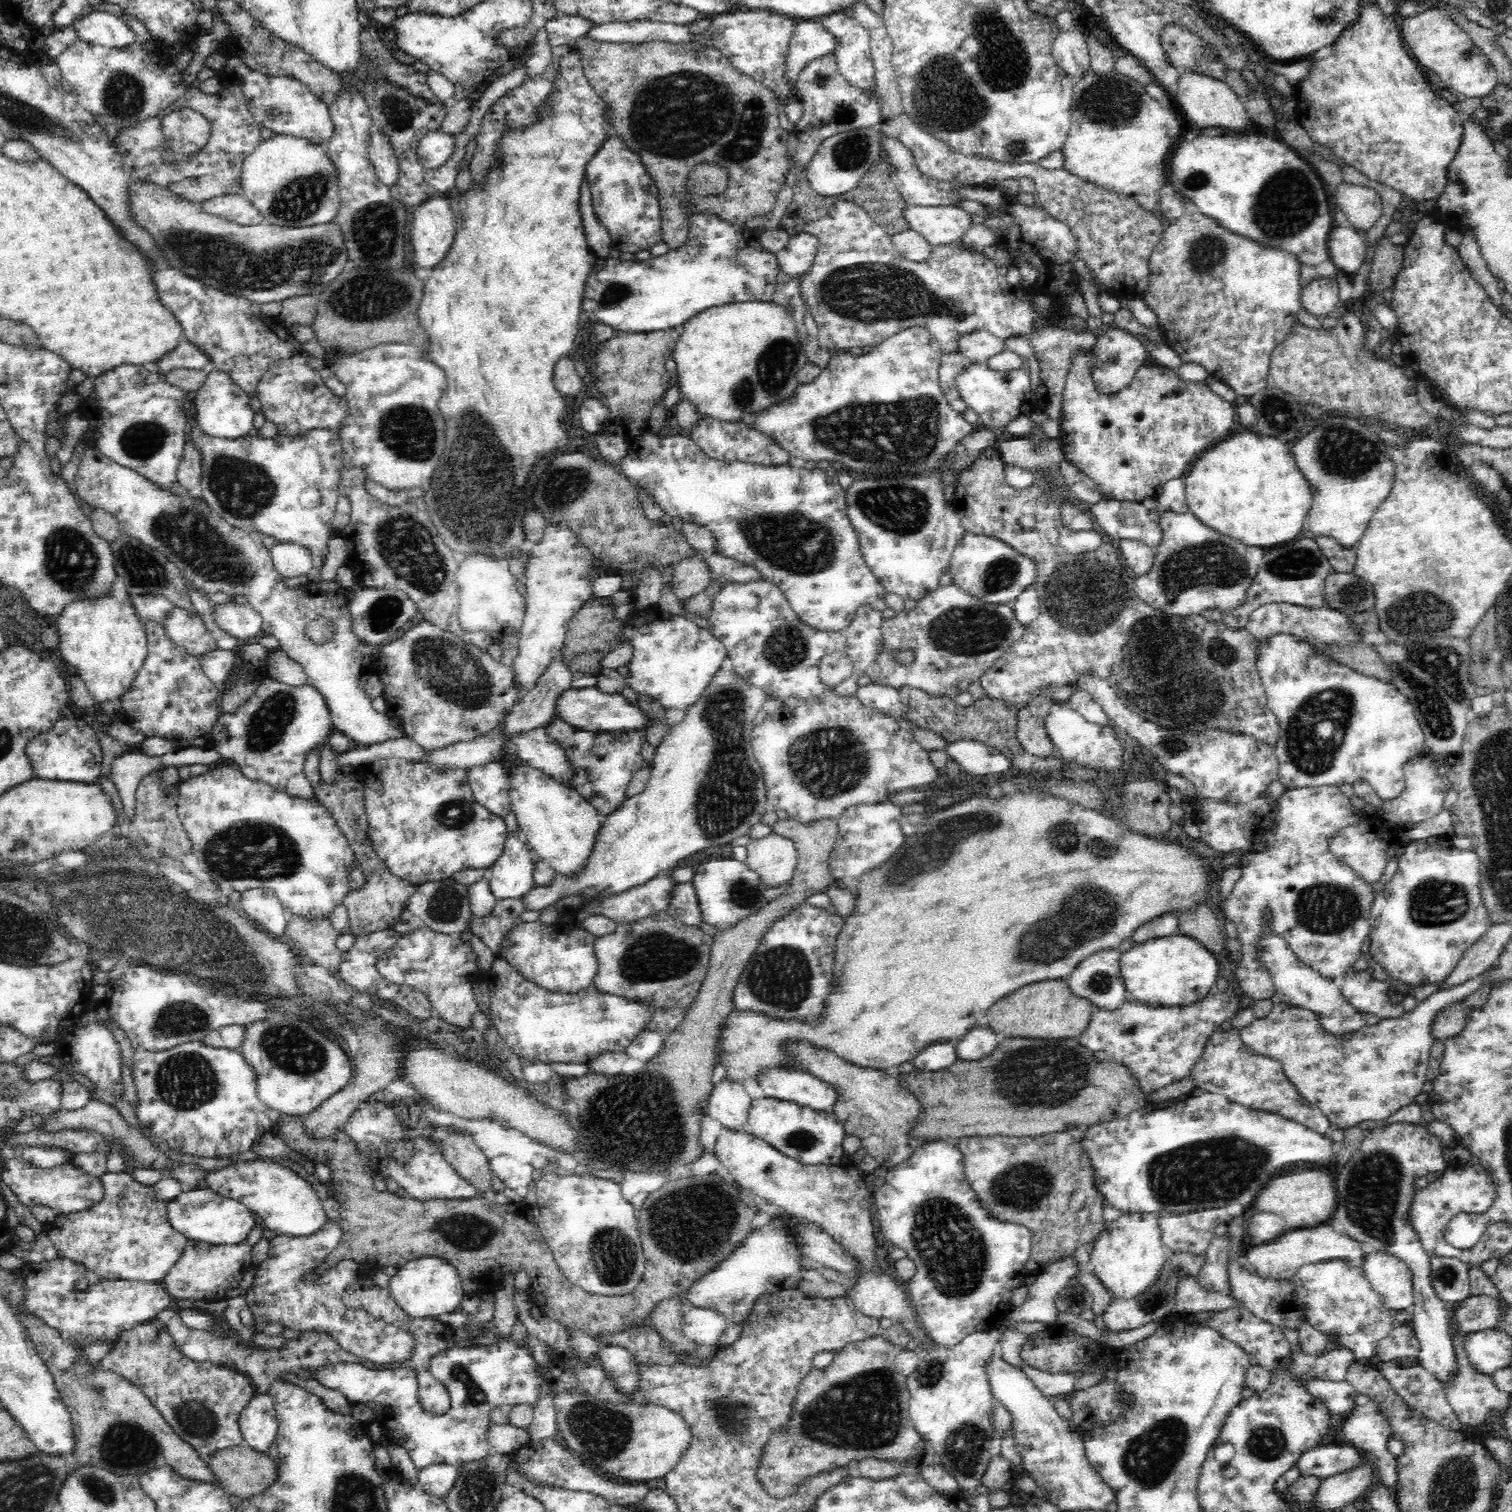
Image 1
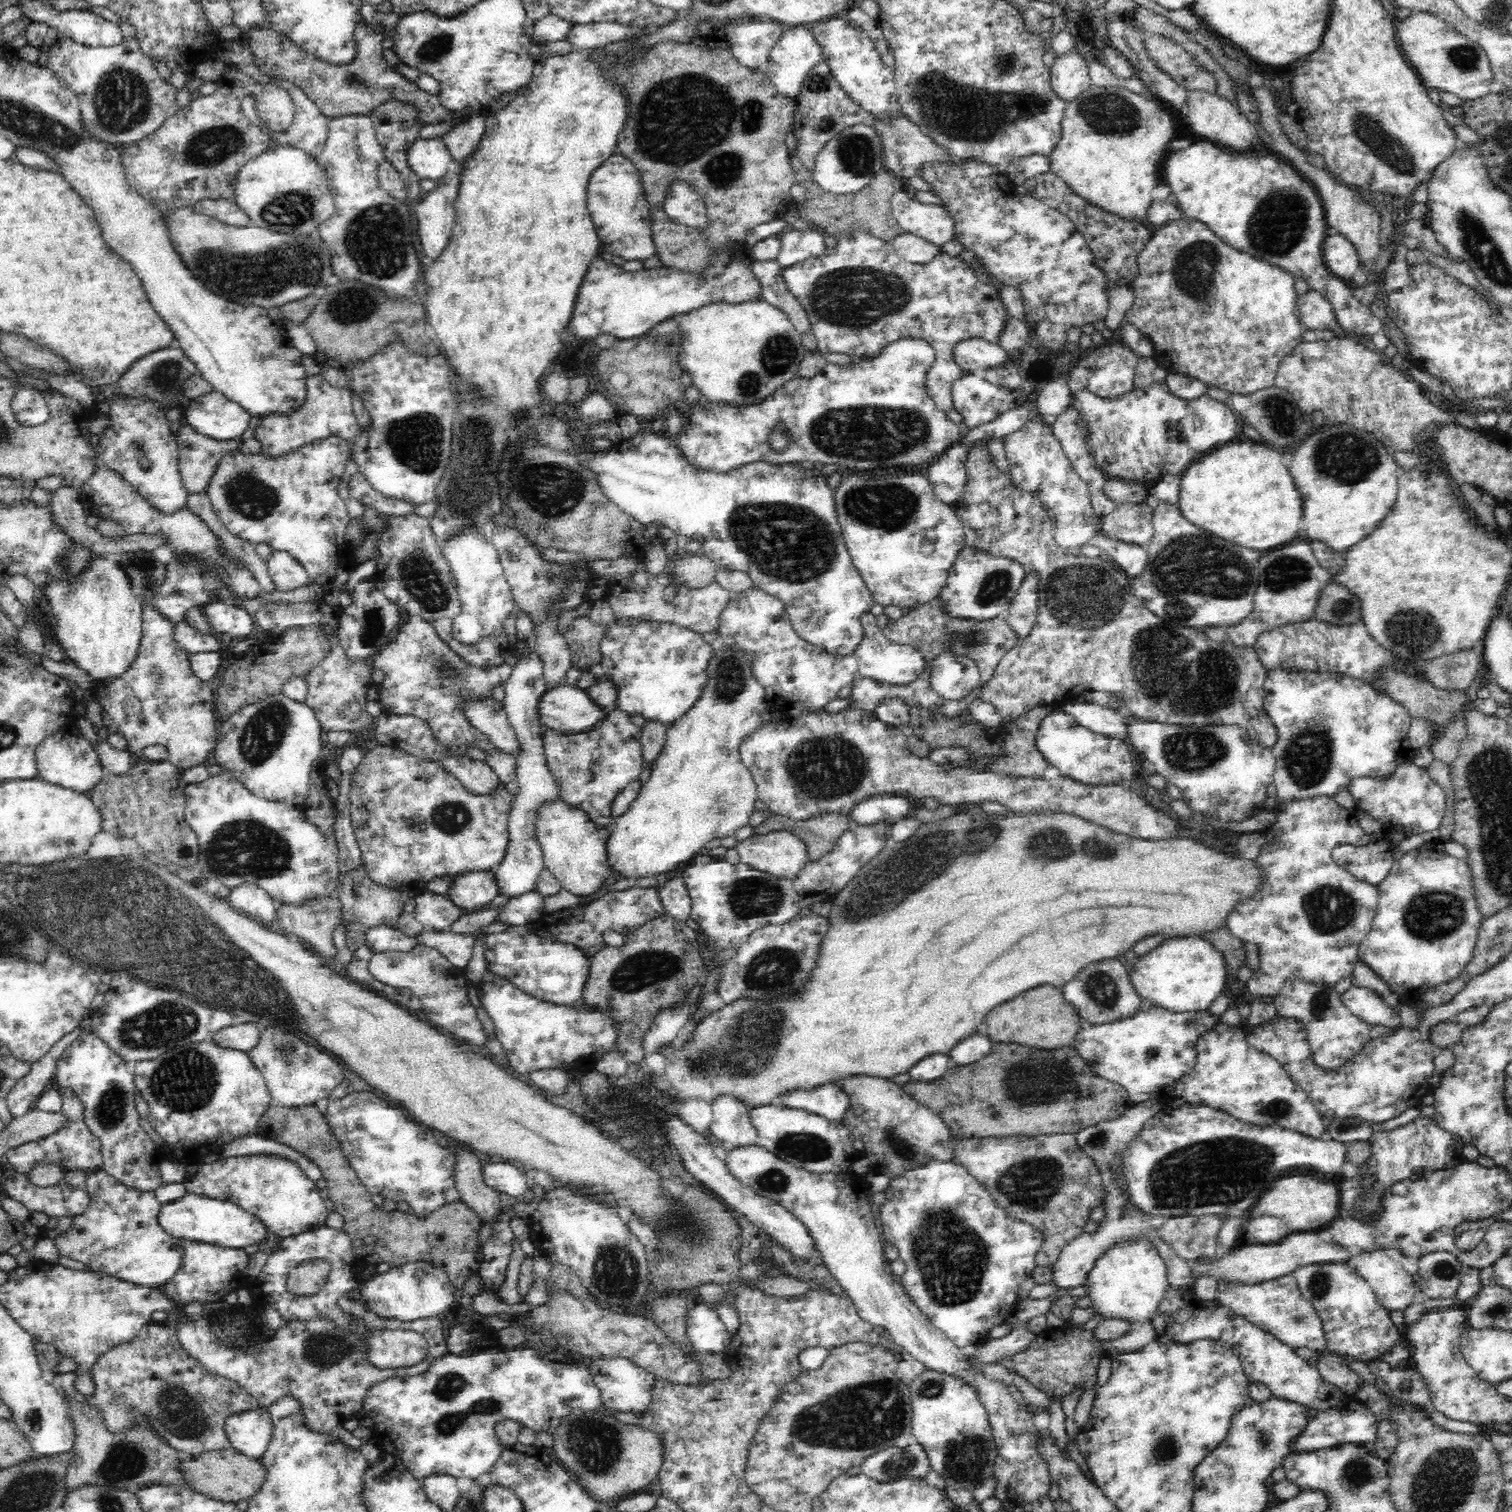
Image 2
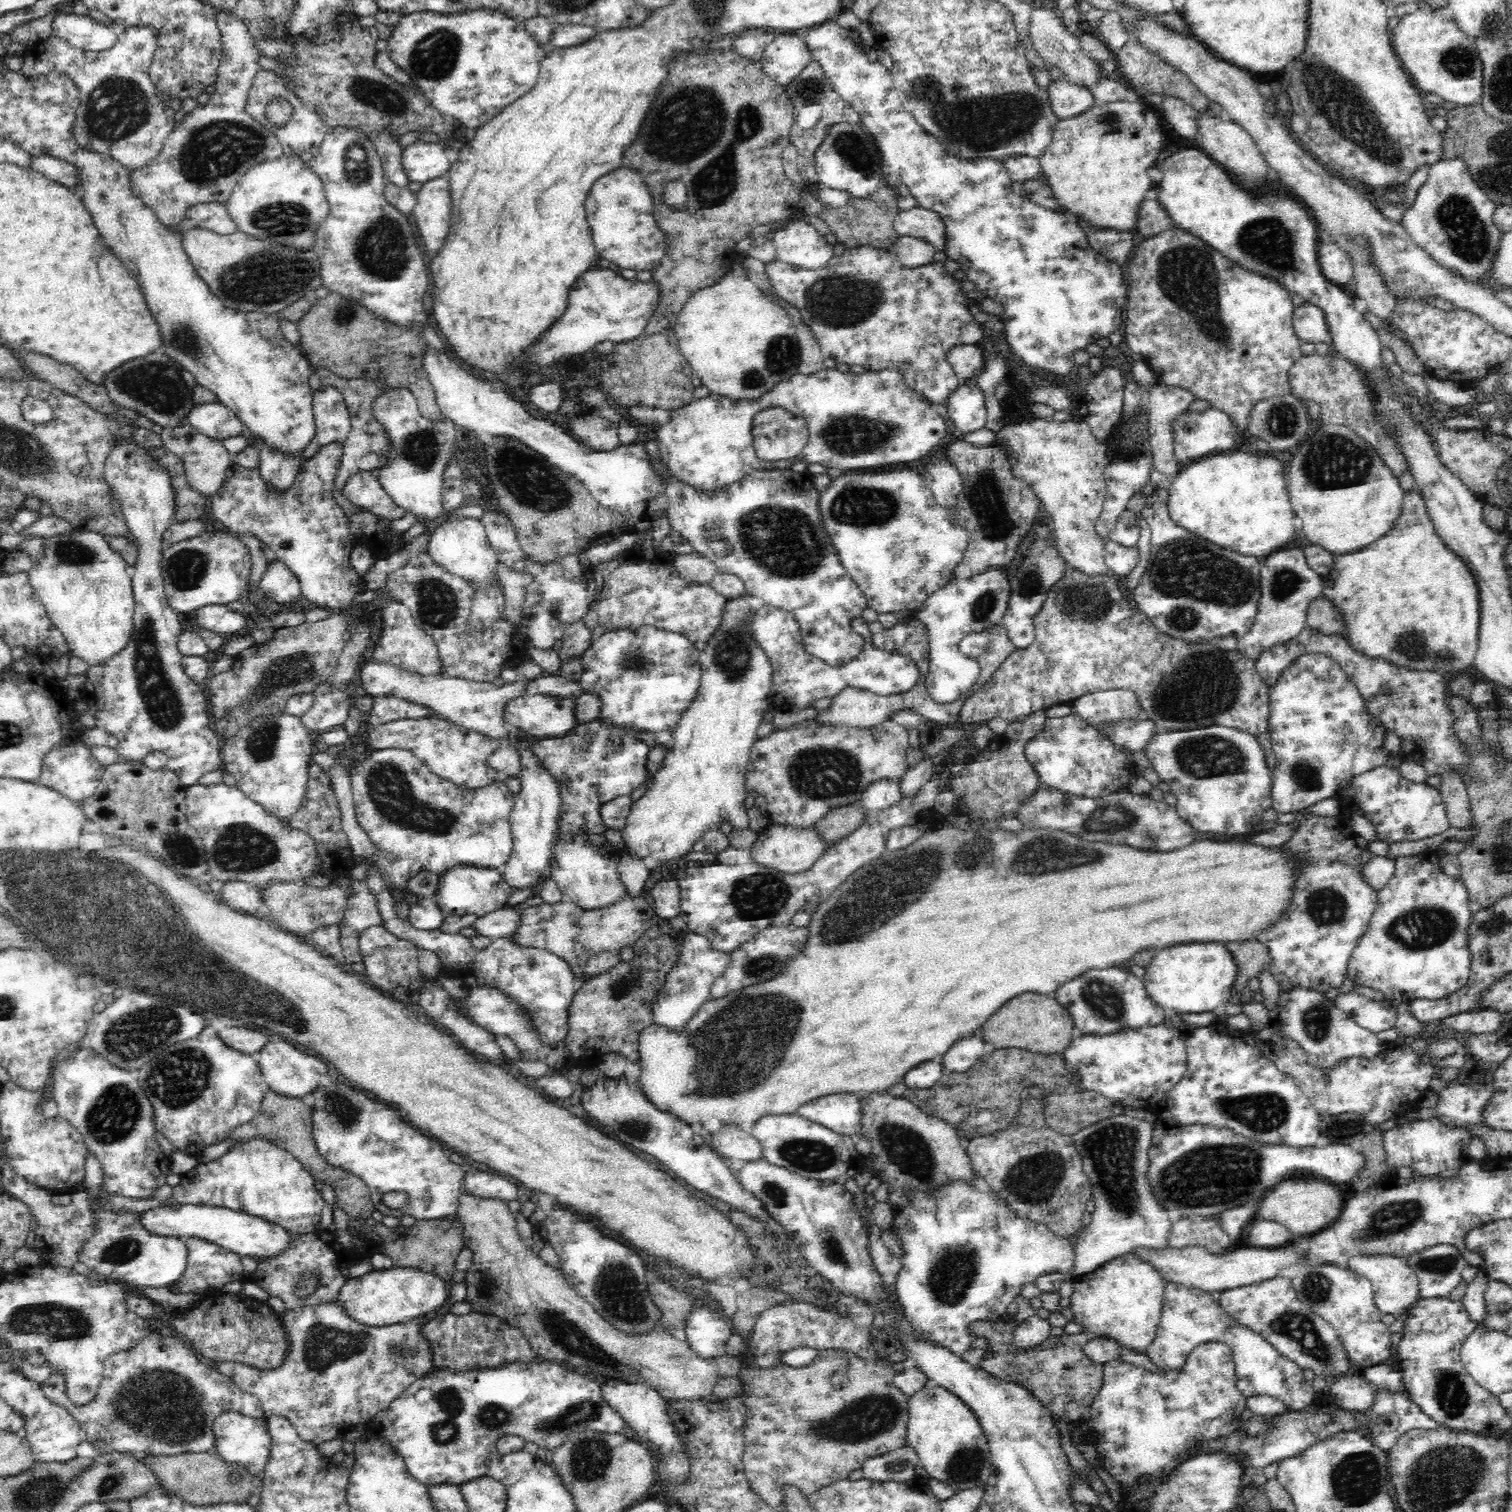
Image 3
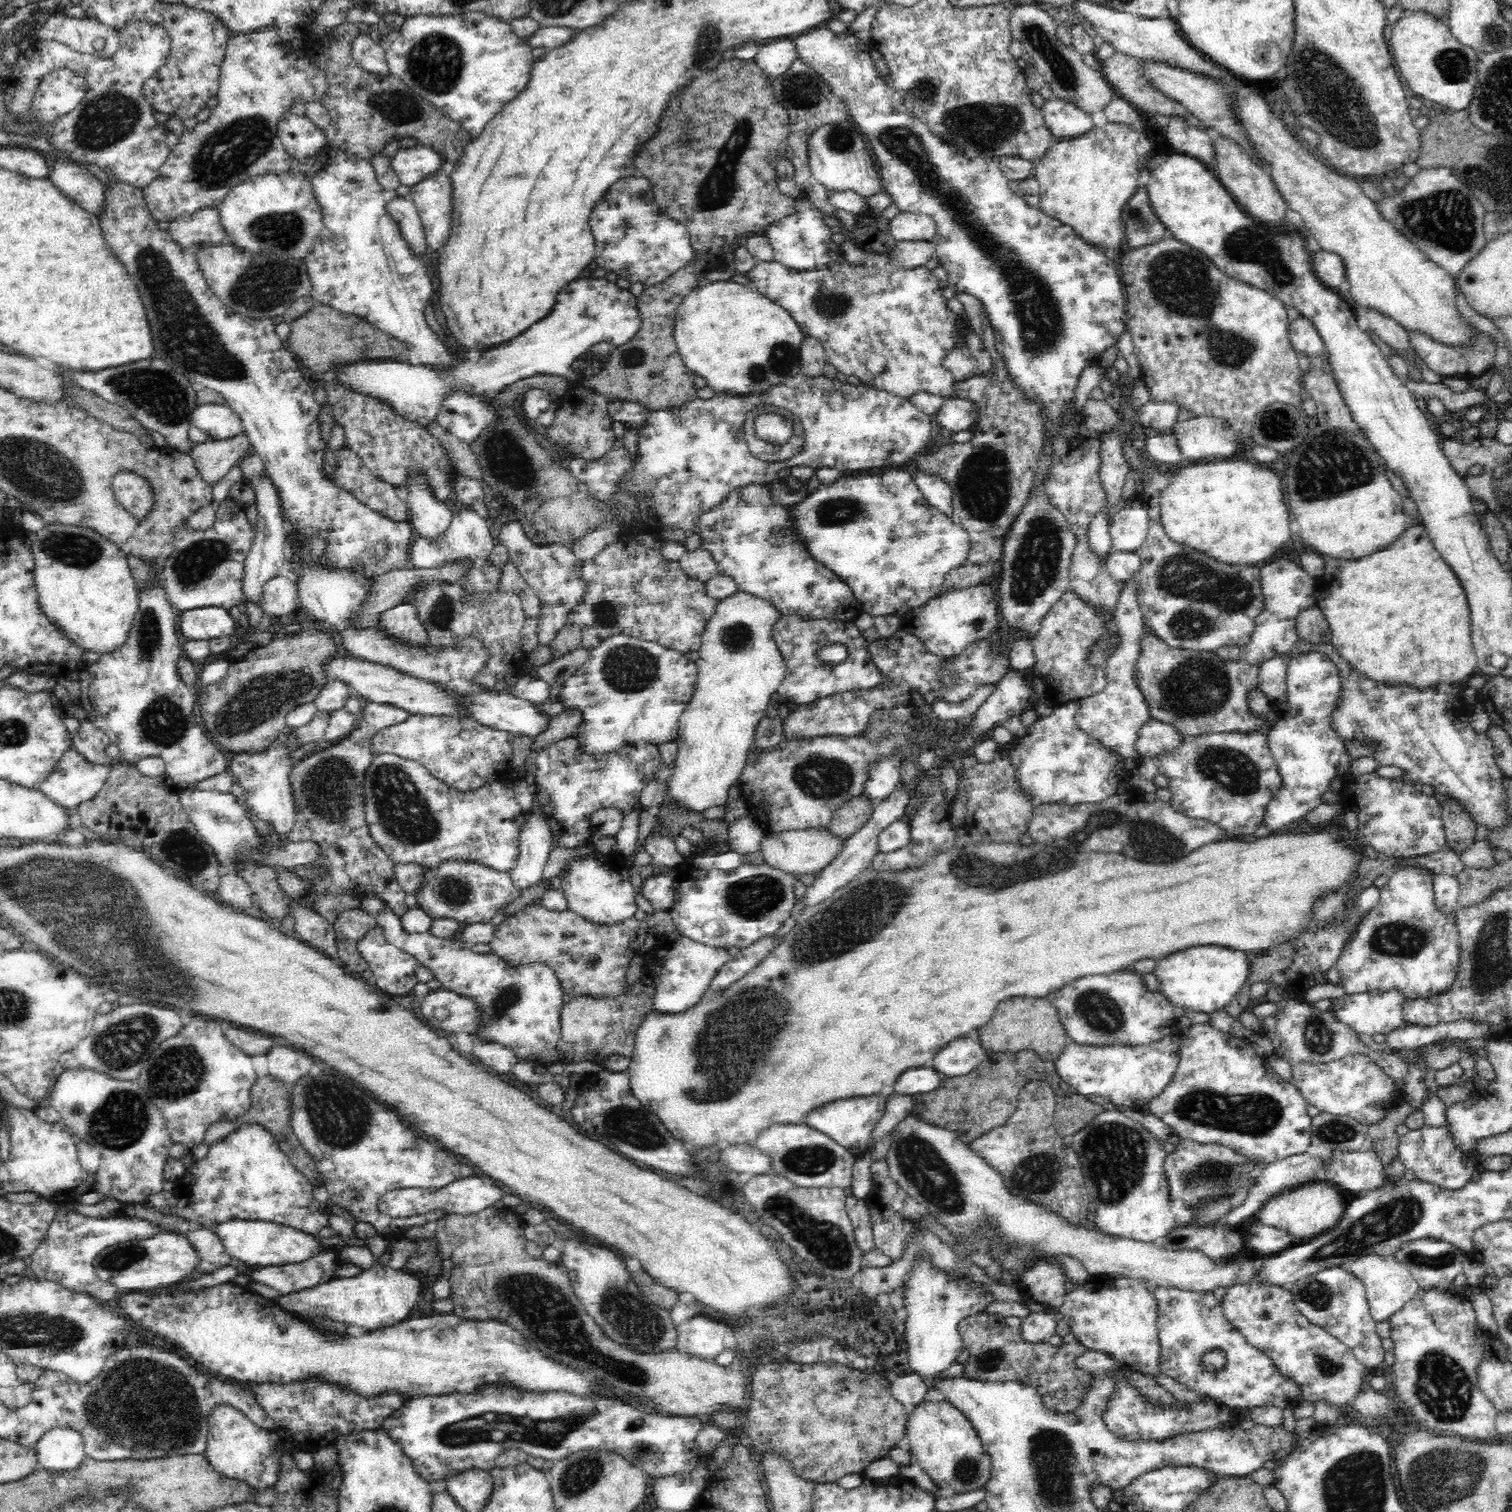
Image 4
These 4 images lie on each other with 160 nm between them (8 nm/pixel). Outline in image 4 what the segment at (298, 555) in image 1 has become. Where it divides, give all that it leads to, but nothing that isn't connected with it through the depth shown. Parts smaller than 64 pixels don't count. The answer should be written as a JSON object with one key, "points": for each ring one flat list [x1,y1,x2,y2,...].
{"points":[[278,574,264,584,259,604,264,613,277,619,298,608,297,597,296,582]]}

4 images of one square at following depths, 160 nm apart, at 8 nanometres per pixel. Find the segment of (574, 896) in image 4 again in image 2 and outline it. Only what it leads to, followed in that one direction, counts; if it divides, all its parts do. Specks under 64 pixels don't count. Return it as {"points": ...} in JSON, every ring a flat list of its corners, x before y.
{"points":[[562,797,542,802,535,812,535,823,536,830,534,833,536,833,536,840,543,852,543,866,550,869,550,872,558,879,561,888,580,897,596,893,611,873,605,858,609,827,599,826,586,811,580,807,572,806]]}

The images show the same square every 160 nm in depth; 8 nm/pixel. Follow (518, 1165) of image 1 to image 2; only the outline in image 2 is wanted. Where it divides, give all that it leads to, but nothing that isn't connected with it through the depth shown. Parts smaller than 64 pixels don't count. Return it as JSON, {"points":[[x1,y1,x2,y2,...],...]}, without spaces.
{"points":[[490,1162,483,1167,484,1181,488,1185,498,1189,498,1192,506,1193,515,1198,522,1196,531,1185,530,1174,523,1167,510,1162]]}

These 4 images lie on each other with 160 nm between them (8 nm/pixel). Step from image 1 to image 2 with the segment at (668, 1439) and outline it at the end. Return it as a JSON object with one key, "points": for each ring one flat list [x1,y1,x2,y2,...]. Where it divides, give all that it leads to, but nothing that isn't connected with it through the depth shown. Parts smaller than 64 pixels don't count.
{"points":[[580,1407,572,1408,566,1413,553,1430,553,1449,557,1460,570,1474,578,1480,596,1500,614,1503,614,1500,632,1494,636,1490,642,1490,648,1486,664,1464,664,1438,662,1433,654,1429,648,1429,646,1425,622,1422,615,1414,604,1408,584,1410]]}

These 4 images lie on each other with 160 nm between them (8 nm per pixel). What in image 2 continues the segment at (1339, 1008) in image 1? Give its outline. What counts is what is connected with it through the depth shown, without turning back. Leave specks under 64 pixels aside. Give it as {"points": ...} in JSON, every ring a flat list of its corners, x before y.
{"points":[[1290,975,1273,1000,1278,1015,1300,1019,1307,1027,1308,1041,1317,1066,1325,1070,1336,1070,1344,1065,1369,1039,1374,1037,1371,1026,1350,1012,1343,1005,1341,994,1332,985,1308,982,1296,975]]}

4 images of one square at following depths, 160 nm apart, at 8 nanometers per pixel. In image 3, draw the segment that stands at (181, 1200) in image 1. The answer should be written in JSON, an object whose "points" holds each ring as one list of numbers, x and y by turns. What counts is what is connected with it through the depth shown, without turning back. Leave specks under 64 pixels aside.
{"points":[[200,1203,162,1205,143,1212,139,1222,152,1234,171,1236,186,1241,188,1238,200,1238,213,1242,242,1256,250,1256,256,1260,265,1259,278,1254,294,1238,284,1228,265,1221,260,1217,230,1209,225,1206,210,1206]]}

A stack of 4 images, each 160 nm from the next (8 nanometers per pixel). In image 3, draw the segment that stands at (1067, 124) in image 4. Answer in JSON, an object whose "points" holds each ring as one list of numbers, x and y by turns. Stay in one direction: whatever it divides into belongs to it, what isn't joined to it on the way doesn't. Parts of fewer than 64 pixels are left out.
{"points":[[1060,76,1058,80,1052,80,1047,88,1050,103,1054,113,1060,118,1072,118,1074,114,1080,114,1088,110,1095,102,1091,88]]}

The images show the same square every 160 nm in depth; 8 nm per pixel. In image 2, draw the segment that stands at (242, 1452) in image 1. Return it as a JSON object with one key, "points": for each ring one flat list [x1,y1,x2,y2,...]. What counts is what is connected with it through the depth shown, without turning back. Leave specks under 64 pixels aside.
{"points":[[232,1447,198,1454,193,1459,183,1460,182,1467,186,1473,184,1482,210,1498,224,1502,251,1499,267,1478,266,1467,260,1459,250,1458]]}

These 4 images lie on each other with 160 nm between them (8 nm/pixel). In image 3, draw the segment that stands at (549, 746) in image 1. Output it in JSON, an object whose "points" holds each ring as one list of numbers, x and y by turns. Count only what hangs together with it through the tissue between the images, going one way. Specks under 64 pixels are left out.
{"points":[[374,660,361,666,360,675,357,677,361,684,362,693,372,698,395,695,399,698,424,703,428,705,428,708,435,710,435,715,441,719,479,732,492,740,504,740,504,738,508,740,510,729,506,727,503,709,509,701,522,696,522,692,528,691,532,687,528,684,528,680,520,679,514,683,497,687,493,683,448,677,445,674,418,676,396,666,380,664]]}

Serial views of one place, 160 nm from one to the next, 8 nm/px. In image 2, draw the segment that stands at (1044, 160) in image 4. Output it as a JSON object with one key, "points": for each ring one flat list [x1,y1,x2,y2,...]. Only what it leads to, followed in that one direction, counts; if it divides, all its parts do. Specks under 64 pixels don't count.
{"points":[[1091,85,1070,100,1062,119,1063,136,1050,154,1050,171,1063,178,1070,189,1121,218,1145,220,1152,205,1152,190,1160,184,1160,168,1170,142,1175,141,1177,122,1174,114,1162,102,1147,99,1120,86,1096,88]]}

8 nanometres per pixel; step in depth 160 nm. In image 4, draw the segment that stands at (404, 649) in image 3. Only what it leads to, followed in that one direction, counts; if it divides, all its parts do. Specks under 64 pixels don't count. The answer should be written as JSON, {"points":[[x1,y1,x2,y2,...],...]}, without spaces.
{"points":[[409,602,393,606,380,614,378,631,407,646,430,645,429,636,418,621,416,609]]}

